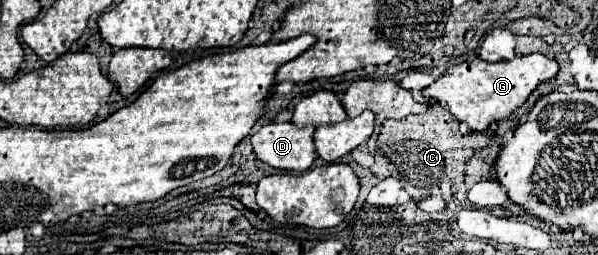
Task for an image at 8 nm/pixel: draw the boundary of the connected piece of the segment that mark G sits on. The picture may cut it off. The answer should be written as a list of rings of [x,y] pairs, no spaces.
[[[543,53],[517,55],[513,61],[497,63],[473,57],[451,67],[433,85],[425,87],[423,95],[439,101],[443,107],[449,107],[451,115],[467,123],[473,131],[485,131],[493,121],[513,119],[515,109],[527,101],[527,97],[537,89],[537,85],[547,79],[553,79],[557,73],[557,61],[545,57]]]

